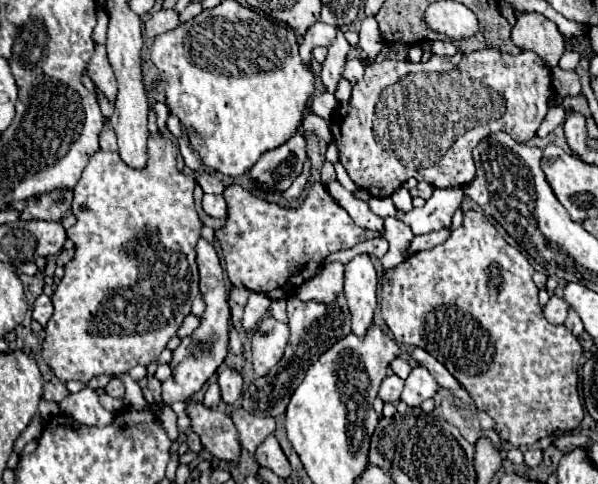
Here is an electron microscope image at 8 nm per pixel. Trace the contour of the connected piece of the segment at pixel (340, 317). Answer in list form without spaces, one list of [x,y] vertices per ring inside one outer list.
[[[337,294],[333,302],[301,302],[301,300],[287,300],[287,316],[289,316],[289,328],[291,338],[285,348],[285,354],[281,362],[273,368],[273,386],[259,386],[263,382],[253,382],[247,392],[243,394],[243,408],[253,416],[279,416],[285,412],[295,388],[303,382],[305,372],[311,364],[319,360],[321,354],[325,354],[335,342],[345,338],[345,334],[351,332],[351,312],[345,302],[345,294]]]

